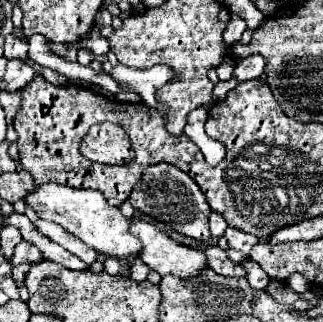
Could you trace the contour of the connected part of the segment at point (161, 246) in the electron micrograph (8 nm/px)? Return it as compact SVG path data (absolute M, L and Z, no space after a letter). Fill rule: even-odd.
M132 216L128 218L128 222L130 232L142 242L142 254L138 258L160 276L174 274L180 278L190 278L206 266L206 256L200 248L178 244L166 232L158 230L146 220L138 220Z

